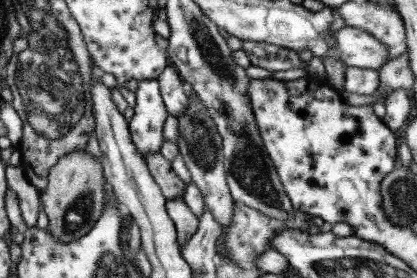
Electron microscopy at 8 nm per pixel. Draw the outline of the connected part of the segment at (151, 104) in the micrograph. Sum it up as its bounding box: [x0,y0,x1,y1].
[130,79,169,159]

